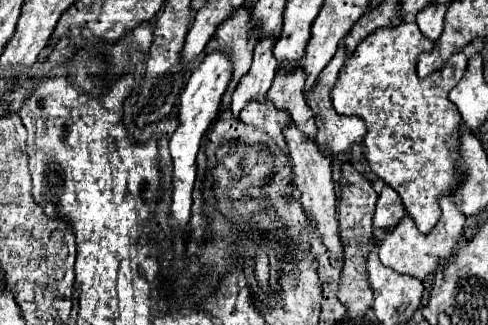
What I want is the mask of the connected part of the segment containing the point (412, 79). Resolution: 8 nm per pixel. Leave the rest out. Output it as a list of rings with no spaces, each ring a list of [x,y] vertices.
[[[402,23],[398,27],[376,29],[368,35],[352,53],[352,59],[346,61],[342,67],[338,81],[332,89],[332,103],[334,109],[342,115],[356,115],[364,119],[368,127],[368,135],[364,137],[364,155],[372,173],[384,179],[394,191],[402,197],[408,215],[416,221],[422,233],[432,231],[440,219],[440,197],[456,191],[456,185],[464,181],[464,173],[456,169],[458,155],[460,155],[460,113],[456,105],[448,99],[448,91],[462,79],[464,69],[468,67],[468,57],[464,53],[452,55],[448,63],[432,73],[426,79],[416,75],[416,63],[422,53],[433,49],[434,42],[420,33],[416,23]]]

